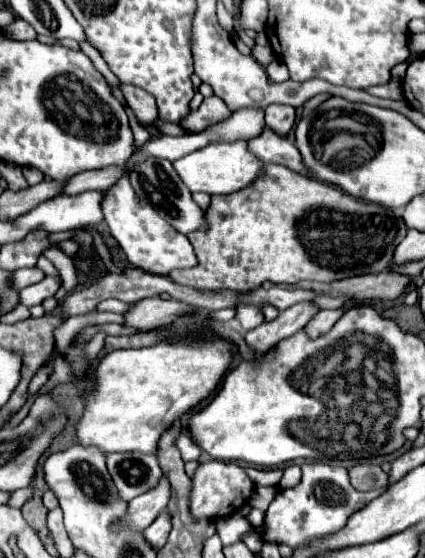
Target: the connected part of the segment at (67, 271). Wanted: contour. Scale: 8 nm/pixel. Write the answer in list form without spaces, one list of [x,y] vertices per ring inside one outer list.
[[[58,248],[46,249],[42,255],[48,258],[60,273],[62,286],[69,293],[79,284],[73,260]]]

